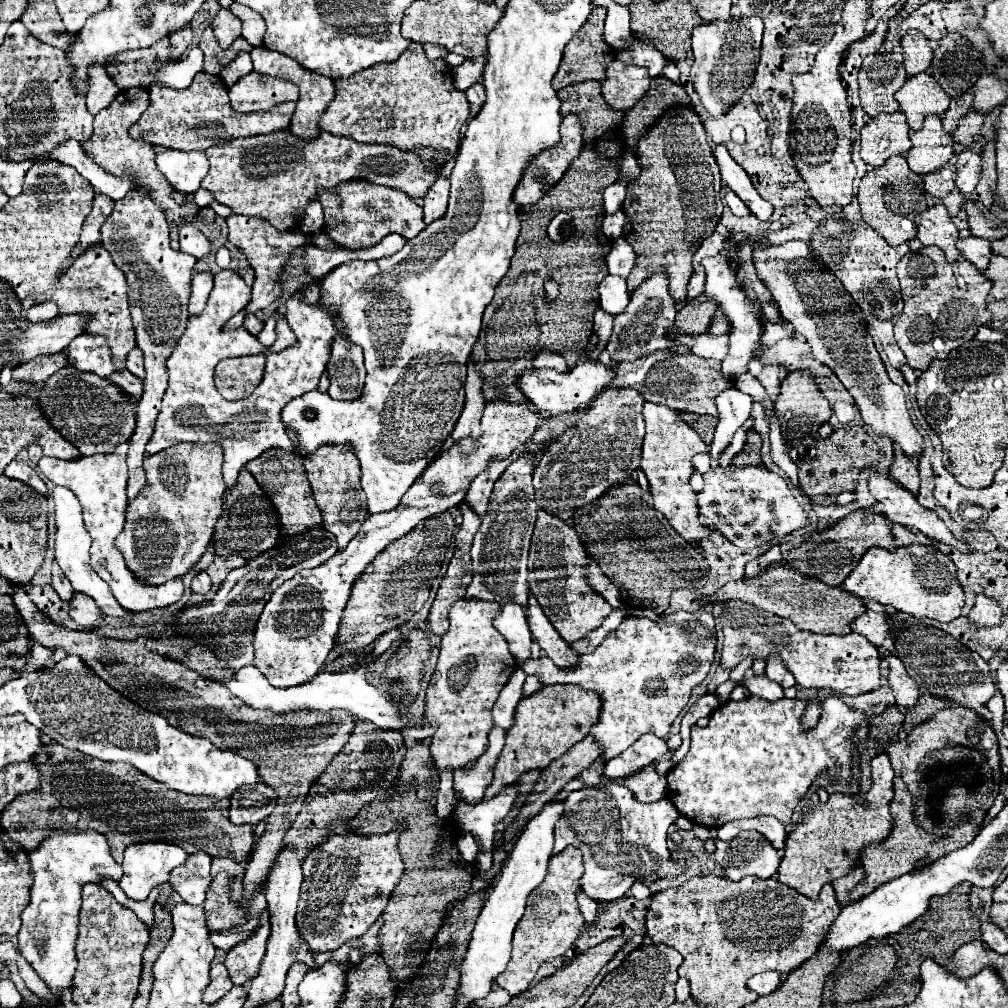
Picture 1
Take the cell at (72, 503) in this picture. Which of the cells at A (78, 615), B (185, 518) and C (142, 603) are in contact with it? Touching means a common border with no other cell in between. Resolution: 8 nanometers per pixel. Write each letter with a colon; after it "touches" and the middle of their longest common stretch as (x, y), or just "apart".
A: touches (93, 600)
B: apart
C: touches (90, 546)

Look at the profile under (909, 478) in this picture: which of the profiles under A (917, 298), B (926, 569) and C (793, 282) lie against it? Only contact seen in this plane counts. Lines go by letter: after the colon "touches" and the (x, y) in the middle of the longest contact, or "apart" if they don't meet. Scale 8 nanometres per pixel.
A: apart
B: apart
C: touches (906, 454)

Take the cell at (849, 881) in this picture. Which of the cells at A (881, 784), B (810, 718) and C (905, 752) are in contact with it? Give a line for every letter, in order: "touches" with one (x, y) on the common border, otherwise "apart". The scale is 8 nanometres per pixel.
A: touches (846, 874)
B: apart
C: touches (858, 884)

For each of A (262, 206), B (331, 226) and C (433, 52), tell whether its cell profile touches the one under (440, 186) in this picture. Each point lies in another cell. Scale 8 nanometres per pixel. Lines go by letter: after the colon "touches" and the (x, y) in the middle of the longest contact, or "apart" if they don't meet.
A: touches (429, 188)
B: touches (422, 215)
C: apart

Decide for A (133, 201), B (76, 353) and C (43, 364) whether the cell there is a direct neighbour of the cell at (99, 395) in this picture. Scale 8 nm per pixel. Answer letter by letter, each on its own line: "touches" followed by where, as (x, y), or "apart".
A: touches (135, 421)
B: touches (87, 371)
C: touches (55, 372)

